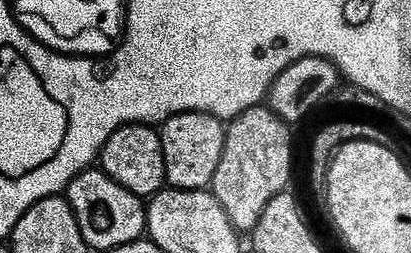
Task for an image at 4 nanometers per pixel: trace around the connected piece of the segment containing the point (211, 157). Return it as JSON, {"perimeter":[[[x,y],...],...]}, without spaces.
{"perimeter":[[[176,114],[163,123],[160,139],[164,145],[167,185],[178,190],[211,187],[214,172],[218,172],[222,160],[225,133],[225,123],[213,114]]]}

